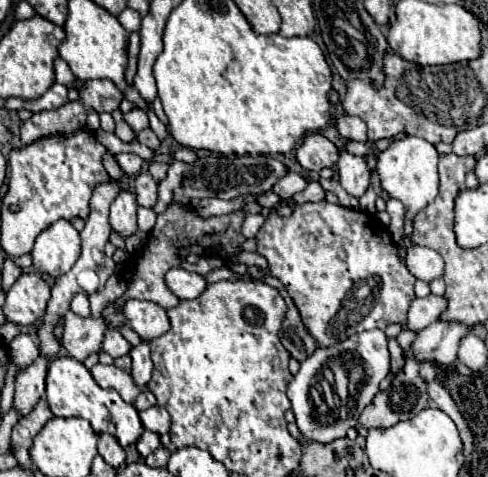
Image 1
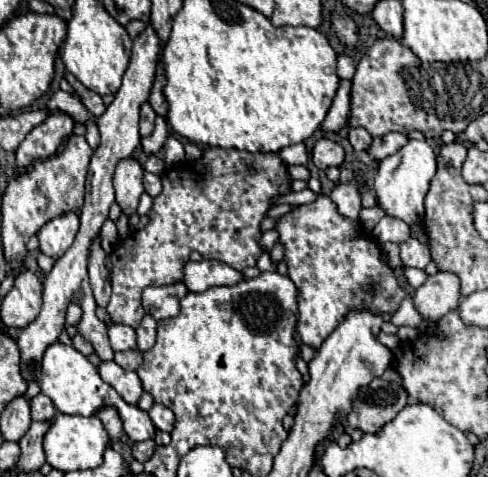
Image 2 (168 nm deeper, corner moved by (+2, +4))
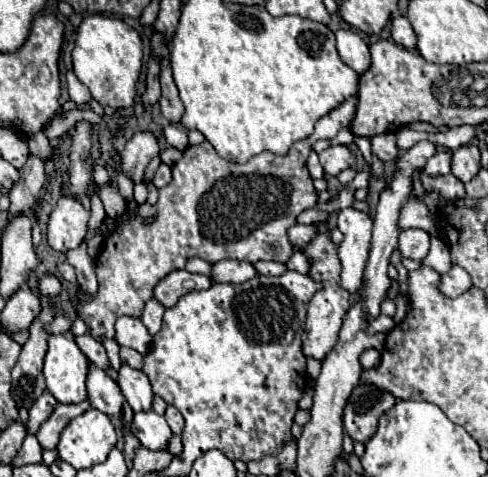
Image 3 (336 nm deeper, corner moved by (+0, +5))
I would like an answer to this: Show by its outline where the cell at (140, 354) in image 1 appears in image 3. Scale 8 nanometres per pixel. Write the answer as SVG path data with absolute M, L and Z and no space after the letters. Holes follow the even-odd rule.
M150 299L148 303L146 303L146 309L144 309L144 313L142 313L142 323L148 327L148 331L154 335L158 329L160 329L160 325L162 325L162 315L164 315L164 305L160 305L156 299Z

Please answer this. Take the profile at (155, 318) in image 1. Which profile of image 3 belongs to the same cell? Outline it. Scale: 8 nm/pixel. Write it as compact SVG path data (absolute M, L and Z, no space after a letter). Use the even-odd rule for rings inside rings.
M176 269L170 275L166 275L154 289L154 297L164 305L164 307L174 307L176 301L194 291L194 289L208 289L212 285L210 275L198 275L190 273L186 269Z

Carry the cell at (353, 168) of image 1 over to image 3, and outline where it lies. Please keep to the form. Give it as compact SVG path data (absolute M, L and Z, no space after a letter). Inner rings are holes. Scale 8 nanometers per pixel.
M356 209L338 211L338 229L344 241L338 247L338 257L342 261L340 287L350 295L356 295L362 287L364 267L368 261L370 239L372 239L372 219Z

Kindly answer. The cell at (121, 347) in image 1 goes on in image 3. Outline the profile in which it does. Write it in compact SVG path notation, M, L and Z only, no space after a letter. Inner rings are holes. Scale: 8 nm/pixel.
M120 317L116 321L116 341L122 347L132 347L138 353L146 355L152 343L152 335L144 327L144 323L136 317Z

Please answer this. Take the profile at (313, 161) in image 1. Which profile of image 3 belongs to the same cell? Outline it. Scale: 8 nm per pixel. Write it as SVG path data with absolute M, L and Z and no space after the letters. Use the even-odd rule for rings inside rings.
M336 145L336 147L328 147L326 151L320 153L320 163L328 175L338 175L340 171L354 165L354 155L350 153L348 147Z

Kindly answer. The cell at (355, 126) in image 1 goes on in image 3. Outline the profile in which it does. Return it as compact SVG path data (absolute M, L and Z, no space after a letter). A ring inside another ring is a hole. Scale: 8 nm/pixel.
M384 133L384 135L376 135L370 139L372 143L372 151L374 155L378 155L384 163L390 163L398 157L398 147L396 147L396 137L394 133Z

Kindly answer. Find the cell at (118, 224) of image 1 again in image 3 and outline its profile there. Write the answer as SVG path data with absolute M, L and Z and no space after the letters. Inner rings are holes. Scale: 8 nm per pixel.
M136 131L132 139L126 141L122 151L122 167L128 177L134 179L134 183L142 183L144 169L150 163L150 159L158 157L160 145L152 131Z

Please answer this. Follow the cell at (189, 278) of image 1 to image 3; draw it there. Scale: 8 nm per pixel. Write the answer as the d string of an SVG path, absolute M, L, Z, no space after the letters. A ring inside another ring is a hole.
M218 261L212 265L212 279L216 283L244 283L252 279L258 271L248 261Z

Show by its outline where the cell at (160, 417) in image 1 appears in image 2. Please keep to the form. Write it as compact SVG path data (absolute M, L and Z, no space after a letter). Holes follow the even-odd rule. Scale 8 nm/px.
M154 404L148 412L150 420L154 422L154 426L158 430L164 430L164 432L172 432L172 426L174 426L174 412L168 408L168 406L162 406L162 404Z

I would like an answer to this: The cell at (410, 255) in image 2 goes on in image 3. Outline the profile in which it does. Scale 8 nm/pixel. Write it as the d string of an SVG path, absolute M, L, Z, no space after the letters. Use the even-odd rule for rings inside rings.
M402 229L398 237L398 249L404 257L422 261L430 247L430 235L422 229Z

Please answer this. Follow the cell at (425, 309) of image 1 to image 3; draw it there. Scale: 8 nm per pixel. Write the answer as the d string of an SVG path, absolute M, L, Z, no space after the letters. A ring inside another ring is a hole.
M452 265L452 269L442 275L440 291L442 291L446 297L458 297L458 295L466 293L470 287L472 287L470 275L468 275L464 269L460 269L458 265Z

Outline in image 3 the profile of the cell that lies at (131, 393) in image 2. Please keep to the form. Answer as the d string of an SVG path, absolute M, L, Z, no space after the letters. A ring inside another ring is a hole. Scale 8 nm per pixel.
M122 365L118 375L120 375L118 385L120 385L126 401L130 403L130 407L134 411L152 411L154 393L152 393L148 377L142 371L132 369L128 365Z

